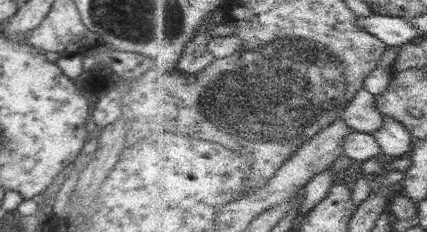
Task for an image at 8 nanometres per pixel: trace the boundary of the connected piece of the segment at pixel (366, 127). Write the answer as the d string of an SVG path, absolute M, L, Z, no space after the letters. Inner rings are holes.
M367 87L356 96L343 116L356 131L371 135L375 135L384 126L385 117L376 102L376 96Z

